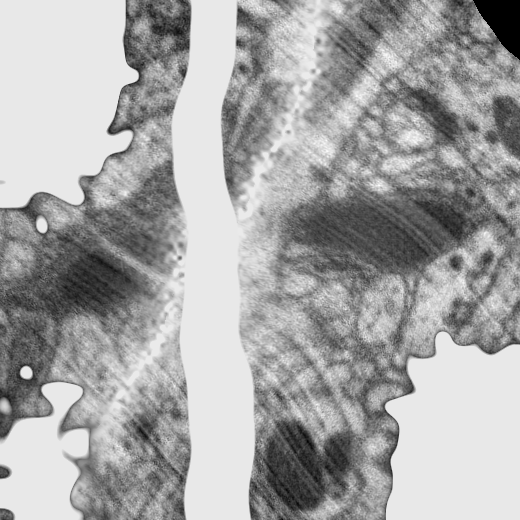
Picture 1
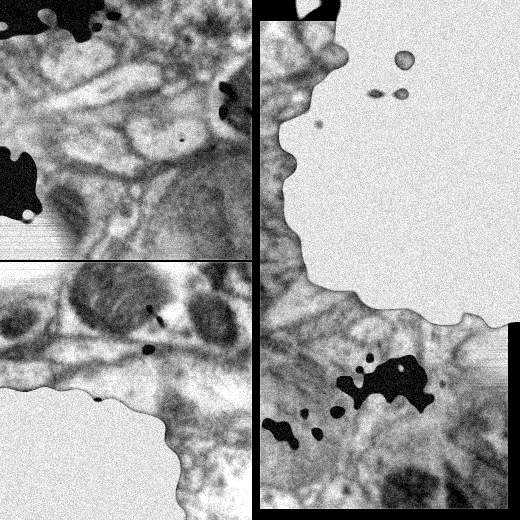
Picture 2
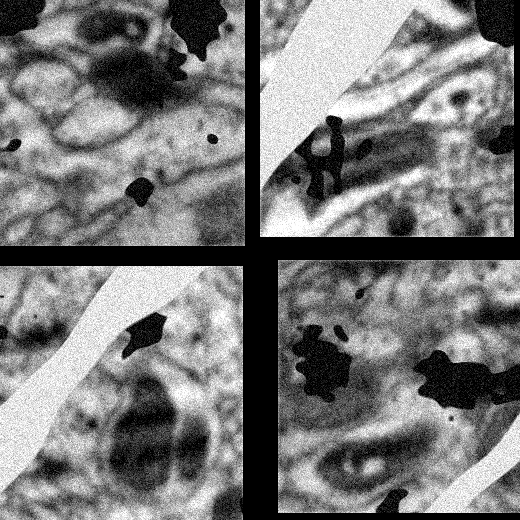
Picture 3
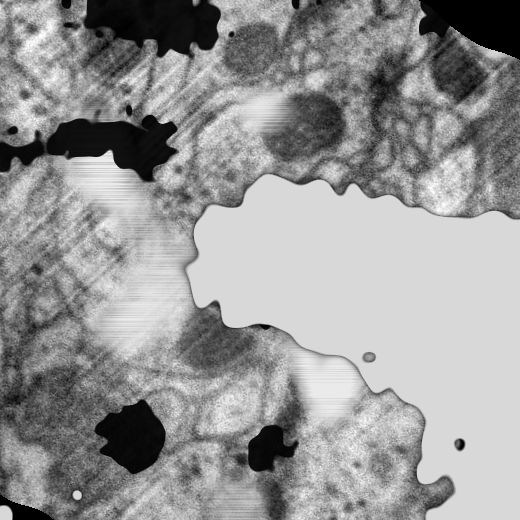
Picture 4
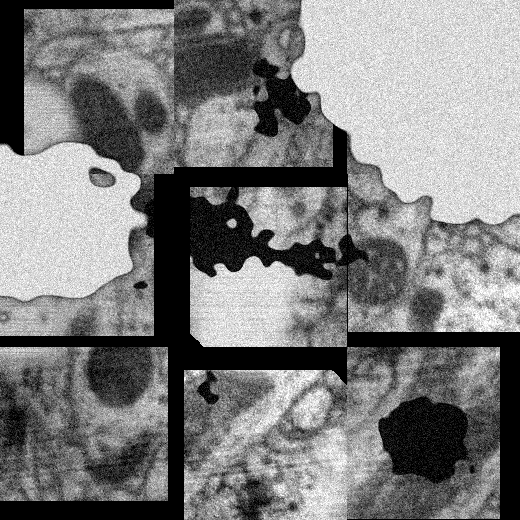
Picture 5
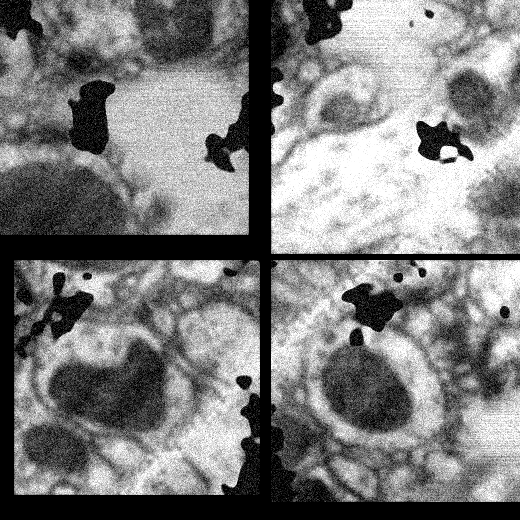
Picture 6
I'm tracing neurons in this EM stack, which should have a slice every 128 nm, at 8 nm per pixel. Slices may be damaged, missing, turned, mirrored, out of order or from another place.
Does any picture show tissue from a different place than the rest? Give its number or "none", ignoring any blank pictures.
6

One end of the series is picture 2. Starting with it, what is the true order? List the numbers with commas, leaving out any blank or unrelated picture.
2, 4, 3, 5, 1

